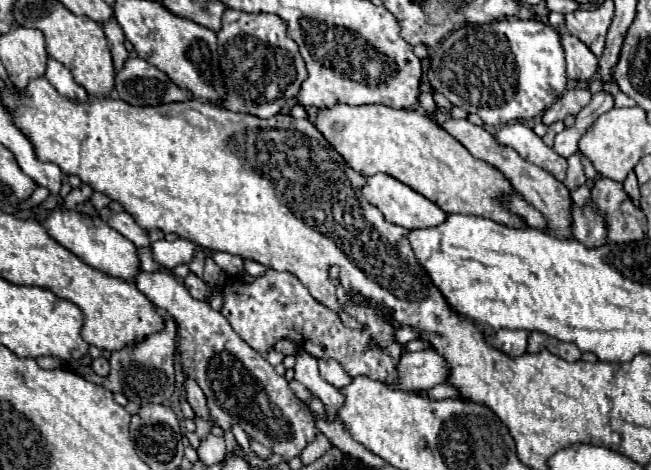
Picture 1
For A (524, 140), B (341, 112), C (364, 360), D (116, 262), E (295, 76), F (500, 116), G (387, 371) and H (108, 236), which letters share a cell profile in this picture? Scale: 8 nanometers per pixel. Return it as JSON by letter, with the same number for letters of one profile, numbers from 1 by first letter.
{"A":1,"B":2,"C":3,"D":4,"E":5,"F":6,"G":3,"H":4}

